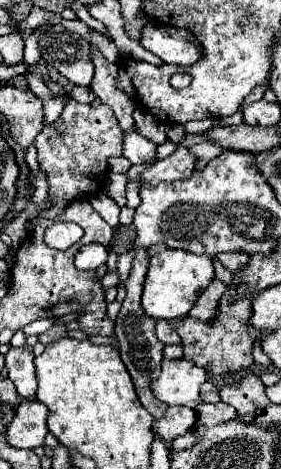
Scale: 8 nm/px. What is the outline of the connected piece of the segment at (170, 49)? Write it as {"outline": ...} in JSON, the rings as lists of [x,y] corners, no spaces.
{"outline":[[[150,22],[142,29],[139,43],[166,64],[190,66],[202,58],[202,46],[186,28]]]}

